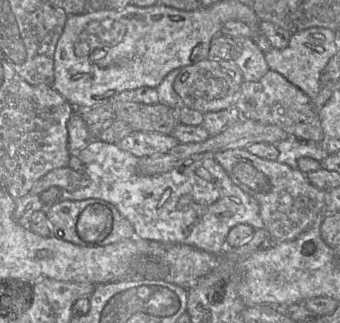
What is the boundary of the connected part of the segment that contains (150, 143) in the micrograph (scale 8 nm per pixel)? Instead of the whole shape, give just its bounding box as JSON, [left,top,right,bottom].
[115,131,178,158]

